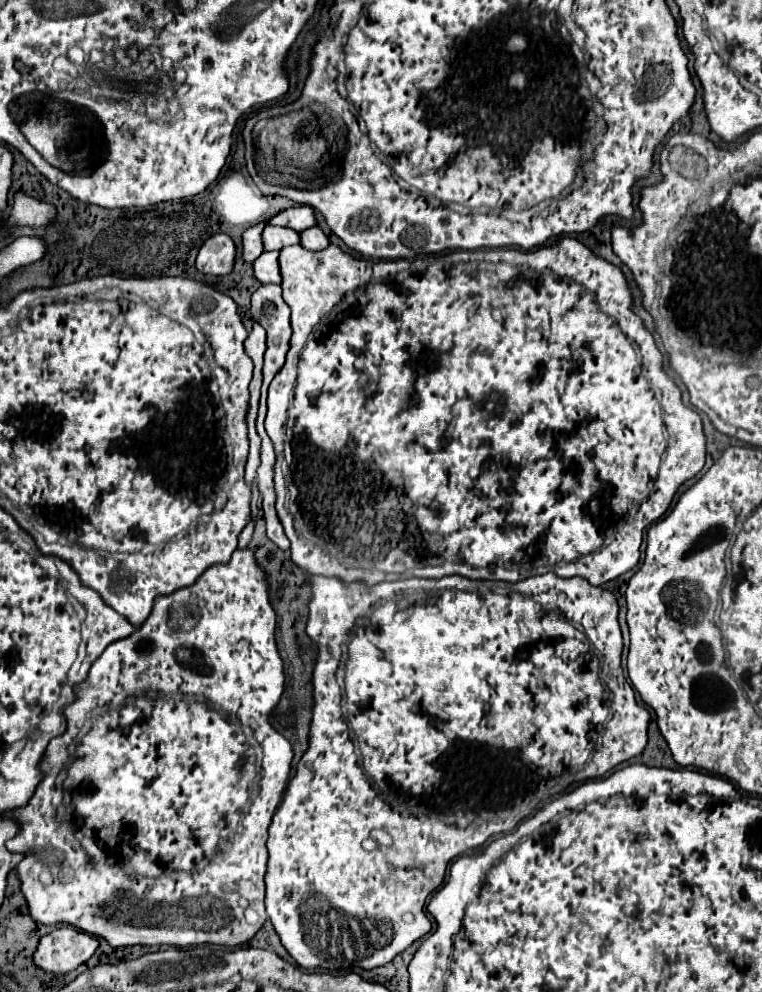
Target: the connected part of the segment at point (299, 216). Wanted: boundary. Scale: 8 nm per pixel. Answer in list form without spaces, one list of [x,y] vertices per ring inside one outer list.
[[[293,206],[293,208],[281,210],[279,214],[271,216],[267,220],[267,224],[287,226],[287,228],[293,228],[295,232],[301,232],[305,228],[315,226],[315,216],[313,216],[313,210],[309,206]]]

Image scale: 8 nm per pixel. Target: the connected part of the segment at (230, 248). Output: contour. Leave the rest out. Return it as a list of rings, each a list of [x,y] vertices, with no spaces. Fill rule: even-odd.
[[[213,234],[203,242],[197,254],[197,268],[205,274],[223,276],[233,270],[235,244],[227,234]]]

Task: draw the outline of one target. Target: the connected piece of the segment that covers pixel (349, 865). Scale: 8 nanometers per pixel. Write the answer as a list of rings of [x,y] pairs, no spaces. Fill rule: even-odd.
[[[307,574],[307,584],[311,586],[311,598],[309,598],[309,614],[307,614],[307,636],[313,638],[315,646],[319,648],[319,656],[317,656],[317,662],[313,666],[313,716],[311,716],[311,726],[309,726],[309,746],[307,750],[303,752],[301,760],[297,762],[297,774],[293,776],[293,780],[289,782],[285,794],[283,794],[283,800],[273,816],[273,822],[269,826],[269,840],[267,840],[267,850],[269,850],[269,862],[267,862],[267,876],[265,876],[265,884],[267,884],[267,916],[273,924],[273,928],[277,930],[279,938],[281,938],[281,944],[287,948],[287,952],[295,958],[295,962],[305,968],[305,970],[339,970],[339,968],[349,968],[349,966],[359,966],[363,970],[371,970],[371,968],[377,968],[377,966],[385,966],[389,964],[397,954],[401,954],[405,948],[409,948],[413,942],[417,942],[419,938],[423,938],[425,934],[431,932],[431,920],[427,918],[427,910],[425,910],[425,902],[427,902],[427,896],[437,888],[441,886],[443,878],[445,878],[445,870],[447,866],[461,854],[465,852],[471,852],[475,848],[481,848],[485,844],[485,840],[493,834],[505,834],[505,832],[511,832],[523,818],[527,818],[531,812],[535,812],[539,808],[539,804],[545,804],[547,800],[543,798],[549,798],[551,792],[565,792],[573,782],[583,782],[583,780],[589,780],[589,778],[601,778],[603,774],[607,774],[609,770],[613,770],[615,766],[619,766],[621,762],[625,760],[631,760],[635,756],[639,756],[645,746],[647,746],[647,724],[649,724],[649,712],[647,708],[643,706],[637,706],[635,702],[635,692],[633,692],[633,686],[627,682],[627,678],[623,676],[623,670],[621,670],[621,650],[623,650],[623,640],[621,640],[621,630],[619,630],[619,622],[617,622],[617,612],[619,612],[619,604],[617,604],[617,598],[601,588],[601,586],[591,586],[585,578],[559,578],[559,576],[553,576],[553,574],[545,574],[545,576],[533,576],[533,578],[525,578],[525,580],[519,580],[515,584],[509,584],[509,582],[489,582],[489,580],[469,580],[465,576],[443,576],[439,580],[427,580],[427,578],[409,578],[409,580],[397,580],[397,582],[381,582],[381,584],[375,584],[375,586],[367,586],[367,584],[359,584],[359,582],[343,582],[339,578],[325,578],[325,576],[313,576],[313,574]],[[429,588],[473,588],[473,590],[429,590]],[[355,628],[355,640],[349,642],[349,652],[347,652],[347,658],[345,658],[345,678],[343,678],[343,706],[347,708],[347,716],[343,718],[341,714],[341,690],[339,686],[335,684],[335,668],[337,668],[337,662],[339,662],[339,650],[341,646],[349,640],[349,632]],[[371,830],[385,830],[391,838],[393,838],[393,846],[387,848],[387,846],[379,846],[377,850],[365,850],[363,848],[363,842],[369,838]]]

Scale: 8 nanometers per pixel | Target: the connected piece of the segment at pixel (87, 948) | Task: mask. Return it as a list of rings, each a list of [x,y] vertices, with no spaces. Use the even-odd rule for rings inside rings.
[[[63,926],[39,940],[33,952],[33,964],[49,974],[67,974],[87,962],[97,946],[95,936]]]

